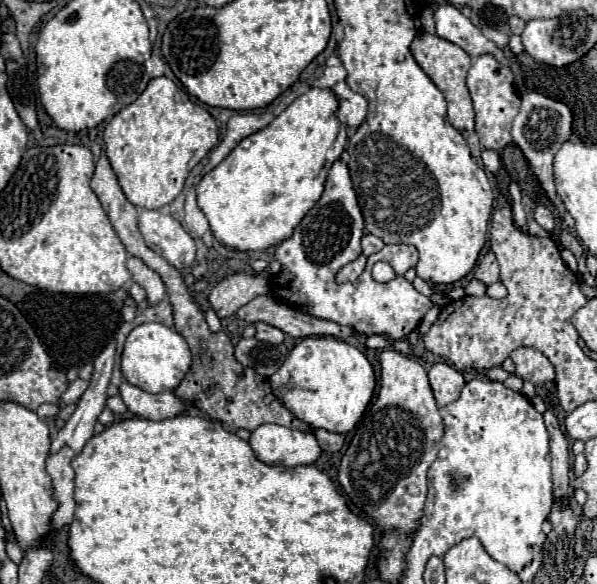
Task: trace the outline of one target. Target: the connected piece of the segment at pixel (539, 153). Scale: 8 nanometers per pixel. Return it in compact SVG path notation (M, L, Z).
M531 92L531 94L523 96L521 110L519 110L517 118L513 120L513 130L511 130L513 142L521 148L521 152L529 160L529 166L533 168L535 176L539 178L539 182L541 182L543 190L547 192L549 200L557 198L555 186L553 186L553 156L559 150L559 146L565 140L569 140L571 122L573 122L571 110L563 102L551 100L551 98L543 96L543 94L537 94L537 92Z

